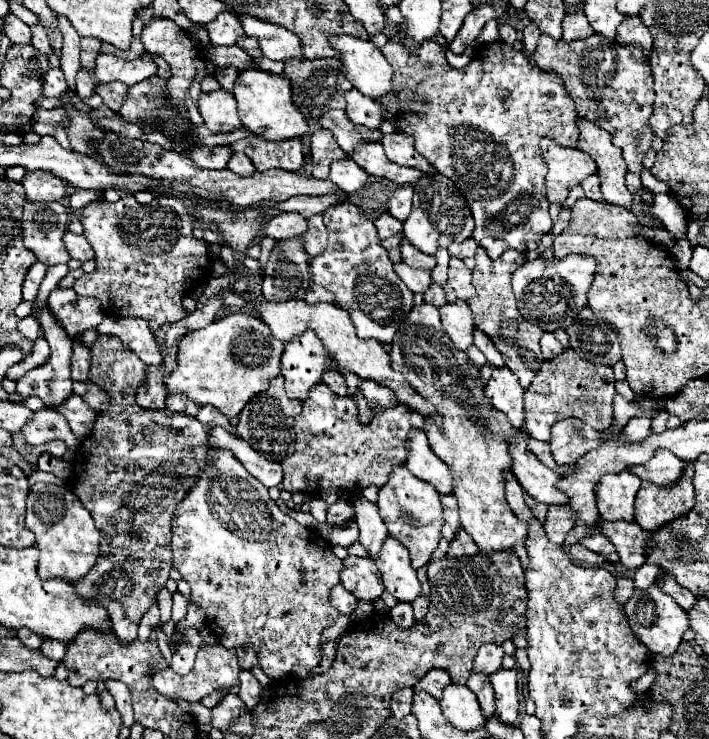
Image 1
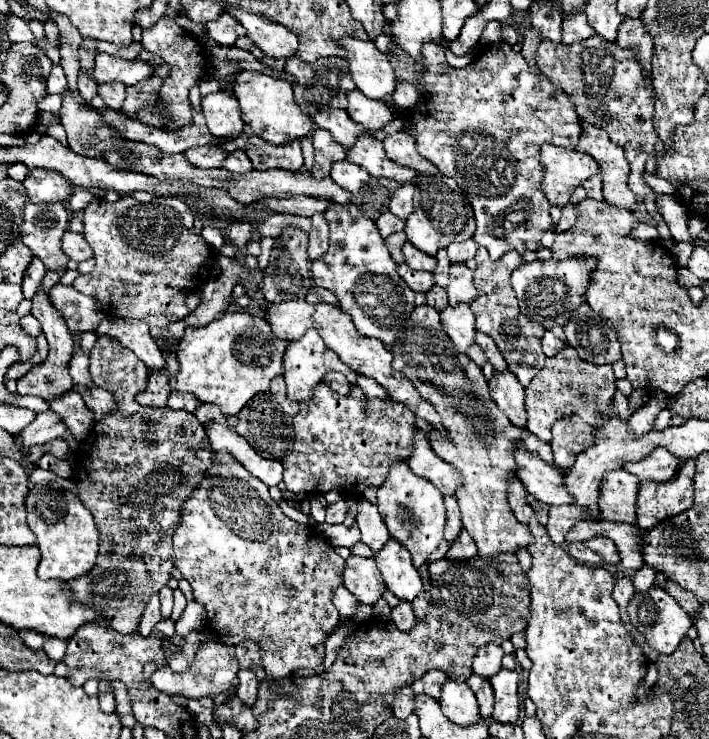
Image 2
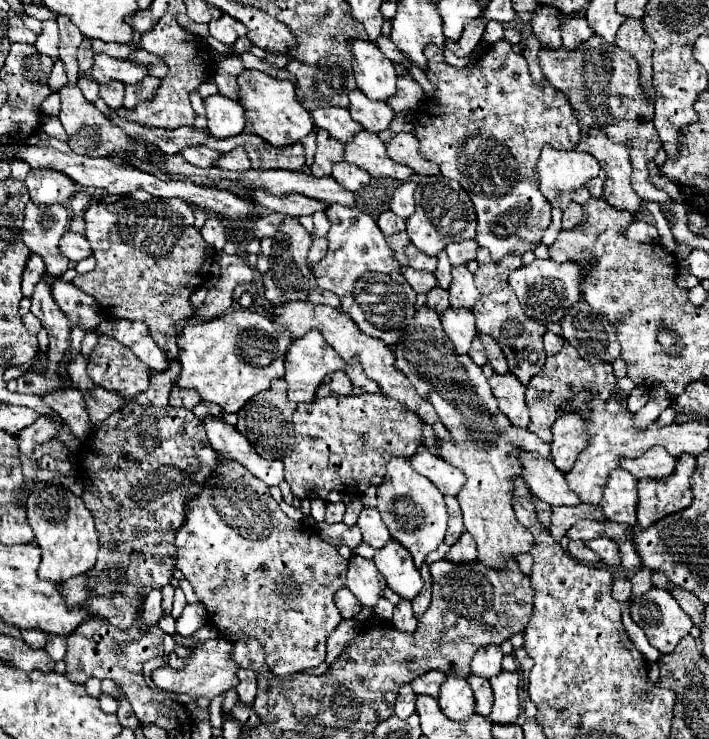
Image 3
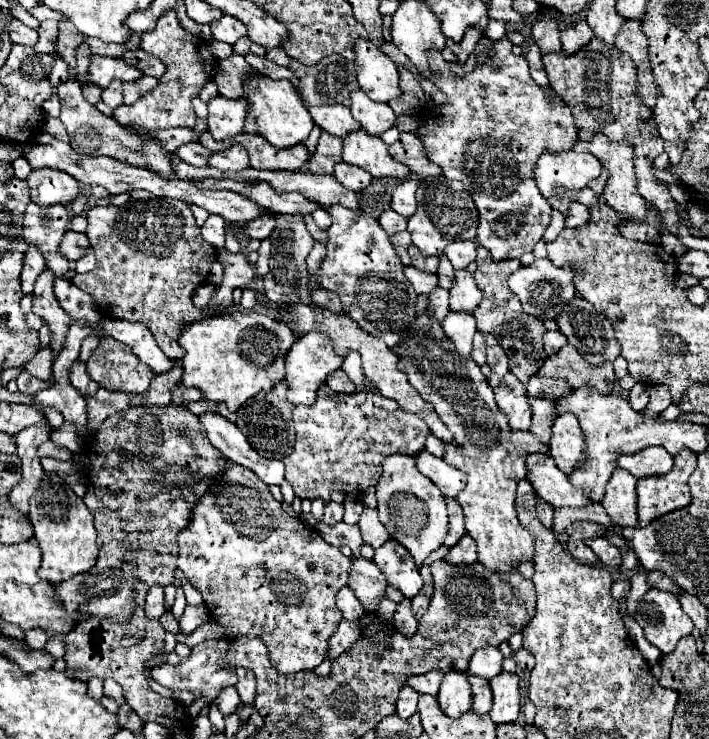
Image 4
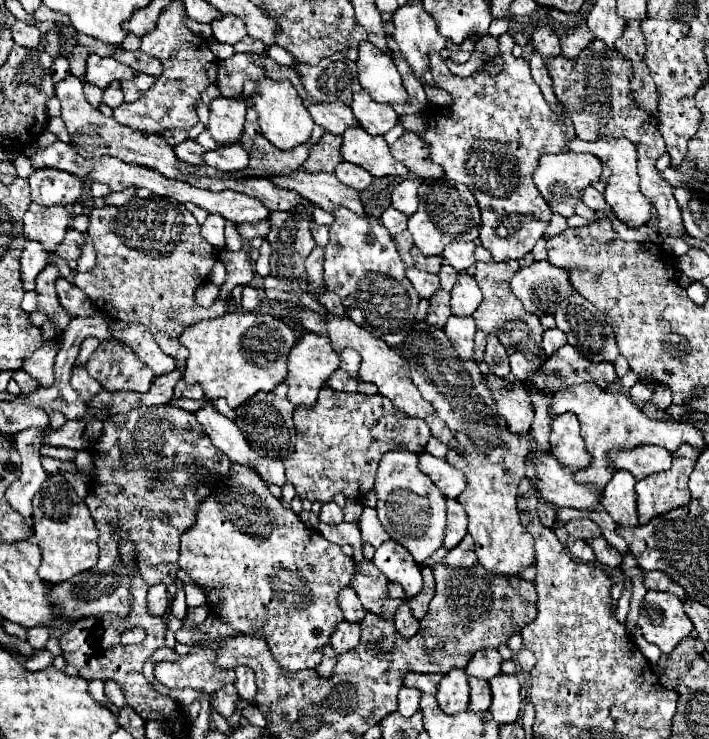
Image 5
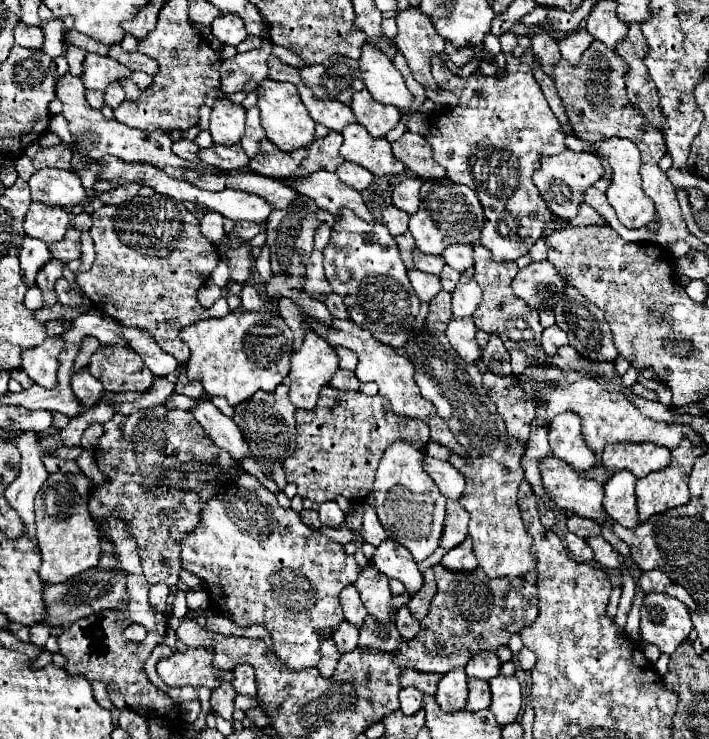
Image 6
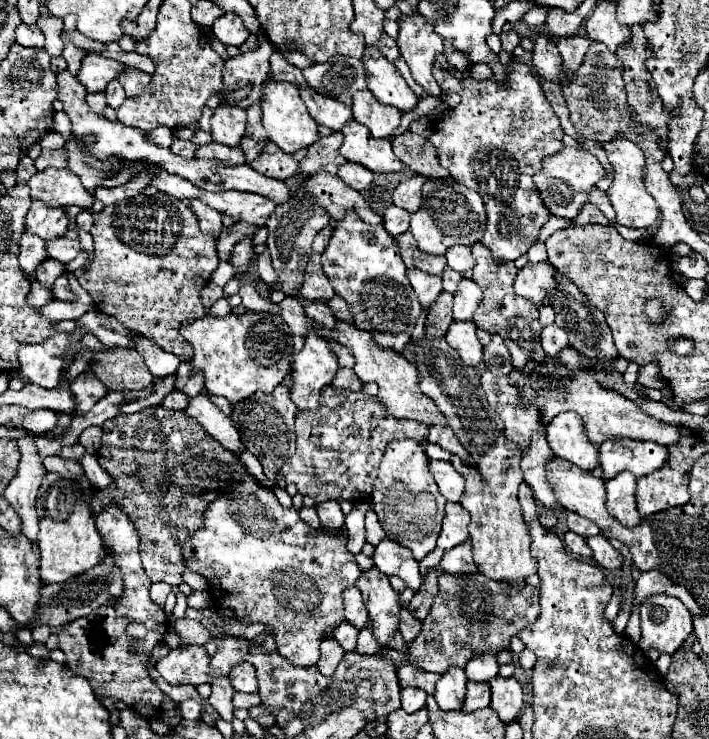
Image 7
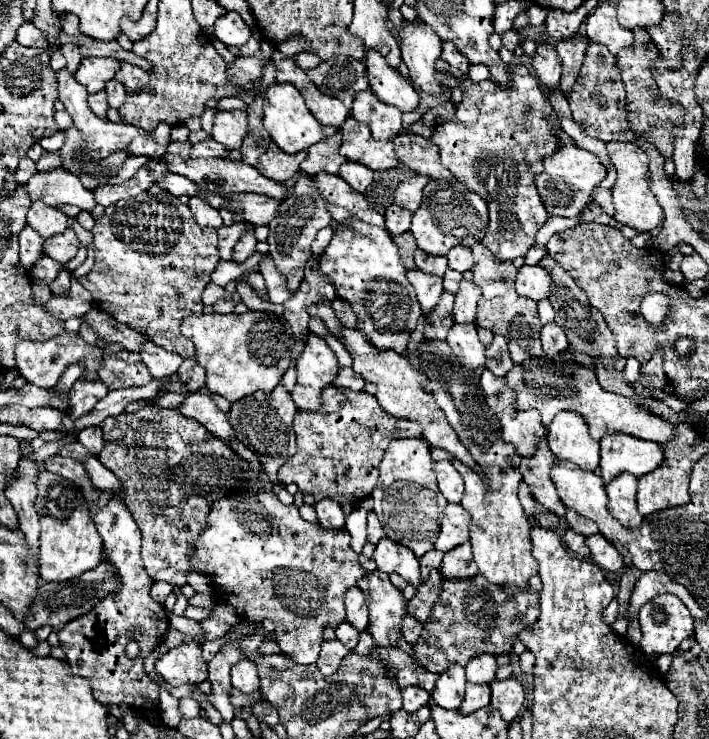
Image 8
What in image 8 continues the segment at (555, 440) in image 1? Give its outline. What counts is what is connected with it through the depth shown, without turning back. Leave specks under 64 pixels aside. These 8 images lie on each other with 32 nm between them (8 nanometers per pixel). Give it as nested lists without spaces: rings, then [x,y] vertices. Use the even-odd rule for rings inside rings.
[[[558,412],[548,424],[548,446],[554,456],[570,460],[582,470],[594,472],[600,462],[600,446],[588,436],[588,426],[576,412]]]

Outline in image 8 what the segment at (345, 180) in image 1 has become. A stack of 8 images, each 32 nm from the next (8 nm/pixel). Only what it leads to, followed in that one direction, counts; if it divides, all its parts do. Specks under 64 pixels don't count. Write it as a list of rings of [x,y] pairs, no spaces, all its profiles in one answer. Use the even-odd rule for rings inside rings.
[[[344,162],[338,172],[338,176],[346,180],[356,192],[364,192],[372,184],[372,174],[374,172],[370,168],[354,164],[354,162]]]

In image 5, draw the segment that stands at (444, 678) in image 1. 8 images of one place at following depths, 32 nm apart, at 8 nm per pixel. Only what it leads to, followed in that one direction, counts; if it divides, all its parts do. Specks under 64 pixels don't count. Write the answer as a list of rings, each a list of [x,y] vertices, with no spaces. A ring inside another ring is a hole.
[[[408,674],[404,678],[404,686],[416,688],[424,694],[436,694],[438,690],[438,682],[442,680],[442,674]]]

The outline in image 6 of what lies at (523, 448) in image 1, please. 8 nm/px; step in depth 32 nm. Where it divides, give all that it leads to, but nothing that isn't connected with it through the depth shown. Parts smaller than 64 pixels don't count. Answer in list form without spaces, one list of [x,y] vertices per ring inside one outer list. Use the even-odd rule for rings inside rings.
[[[546,456],[540,462],[542,486],[558,508],[574,510],[586,518],[600,518],[604,512],[604,488],[594,480],[584,480],[576,470],[568,468],[556,456]]]

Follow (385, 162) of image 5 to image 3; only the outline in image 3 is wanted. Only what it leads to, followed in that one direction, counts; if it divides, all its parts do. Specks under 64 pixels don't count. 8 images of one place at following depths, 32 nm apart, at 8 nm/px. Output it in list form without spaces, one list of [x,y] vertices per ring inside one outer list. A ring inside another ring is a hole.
[[[360,132],[350,144],[346,144],[344,160],[368,170],[374,178],[394,178],[400,182],[408,182],[414,176],[414,170],[392,162],[386,156],[384,142],[370,132]]]

